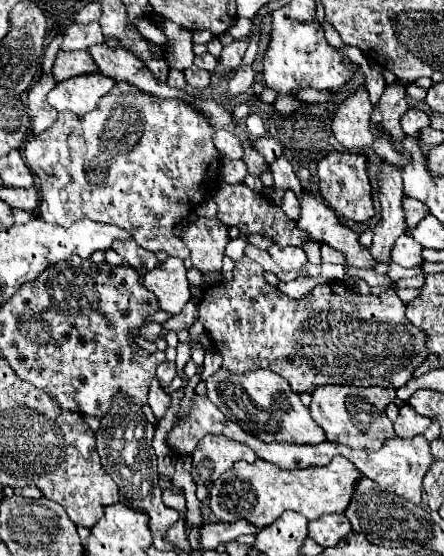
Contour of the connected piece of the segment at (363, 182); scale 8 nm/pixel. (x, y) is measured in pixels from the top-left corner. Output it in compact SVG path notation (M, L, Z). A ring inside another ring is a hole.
M333 152L329 156L325 156L319 164L317 164L317 174L319 174L319 190L321 196L335 208L335 212L343 218L343 220L353 220L353 222L367 222L375 210L373 210L373 200L371 200L371 186L369 186L369 178L367 178L367 158L359 156L359 154L339 154Z

